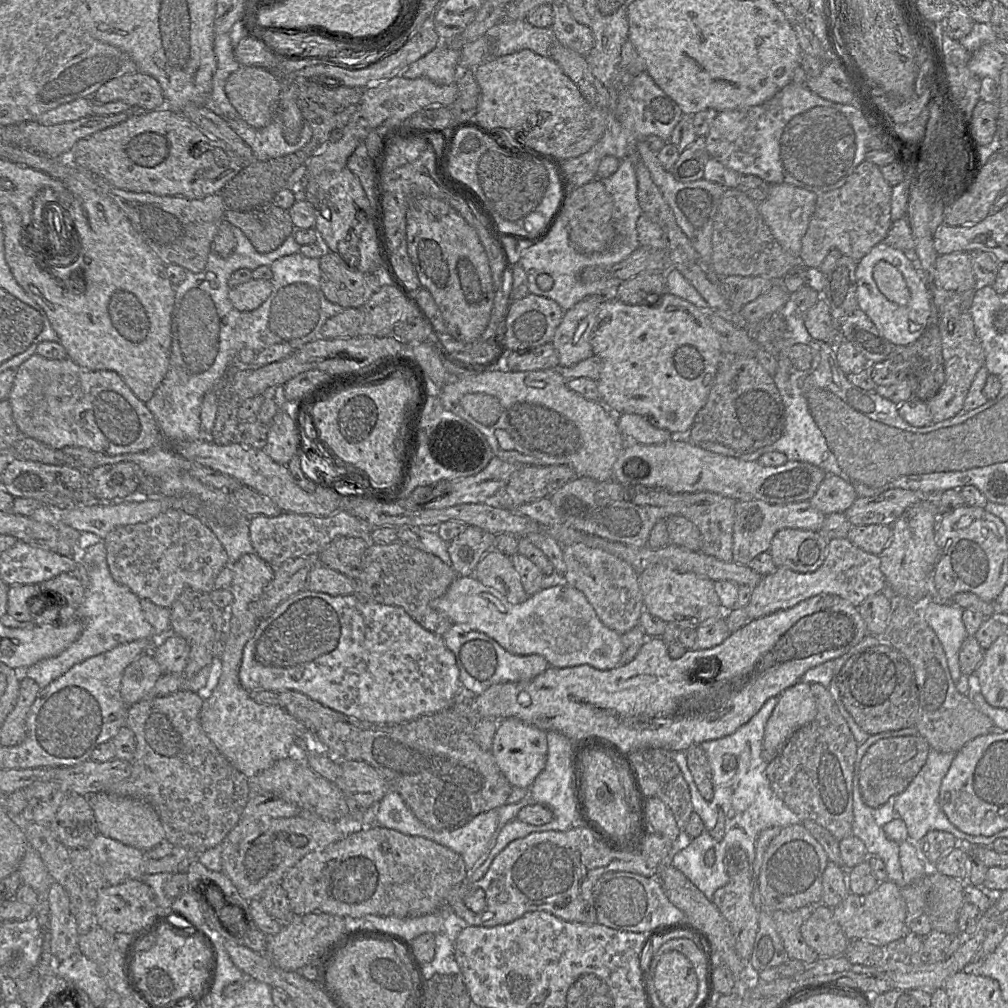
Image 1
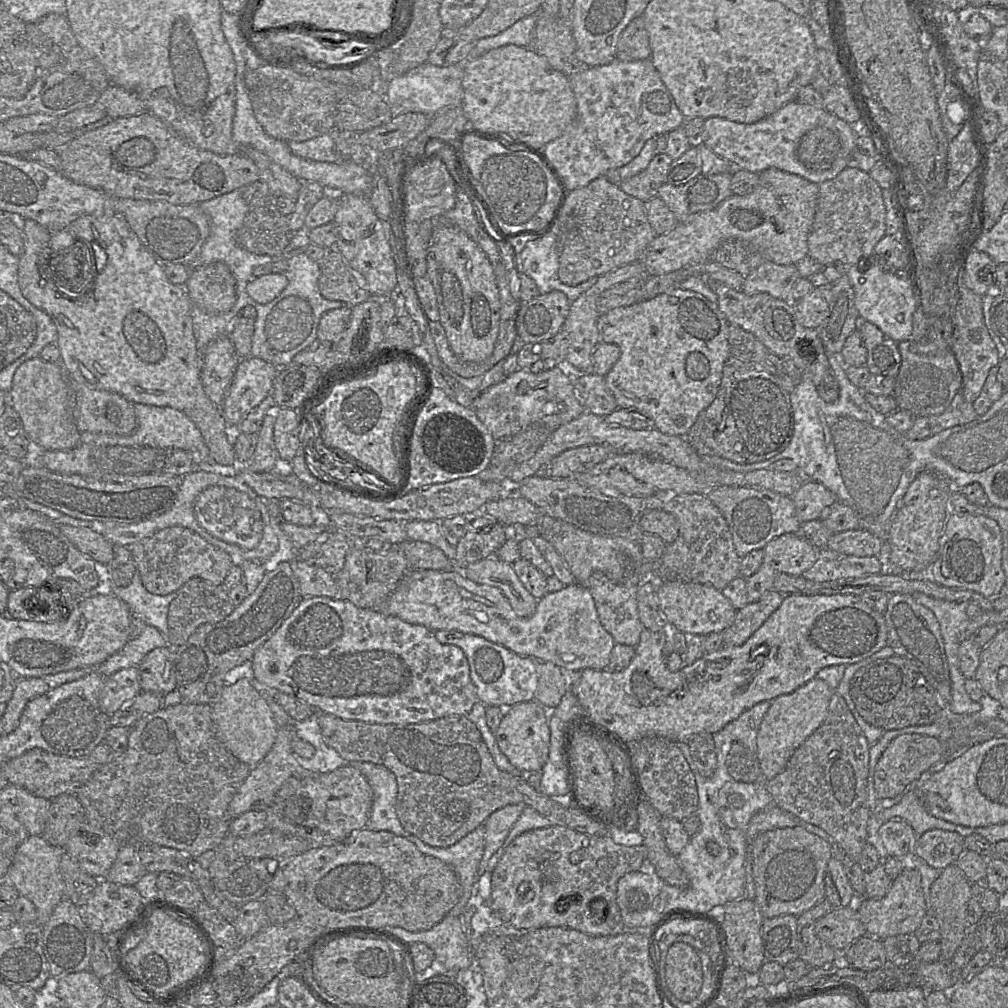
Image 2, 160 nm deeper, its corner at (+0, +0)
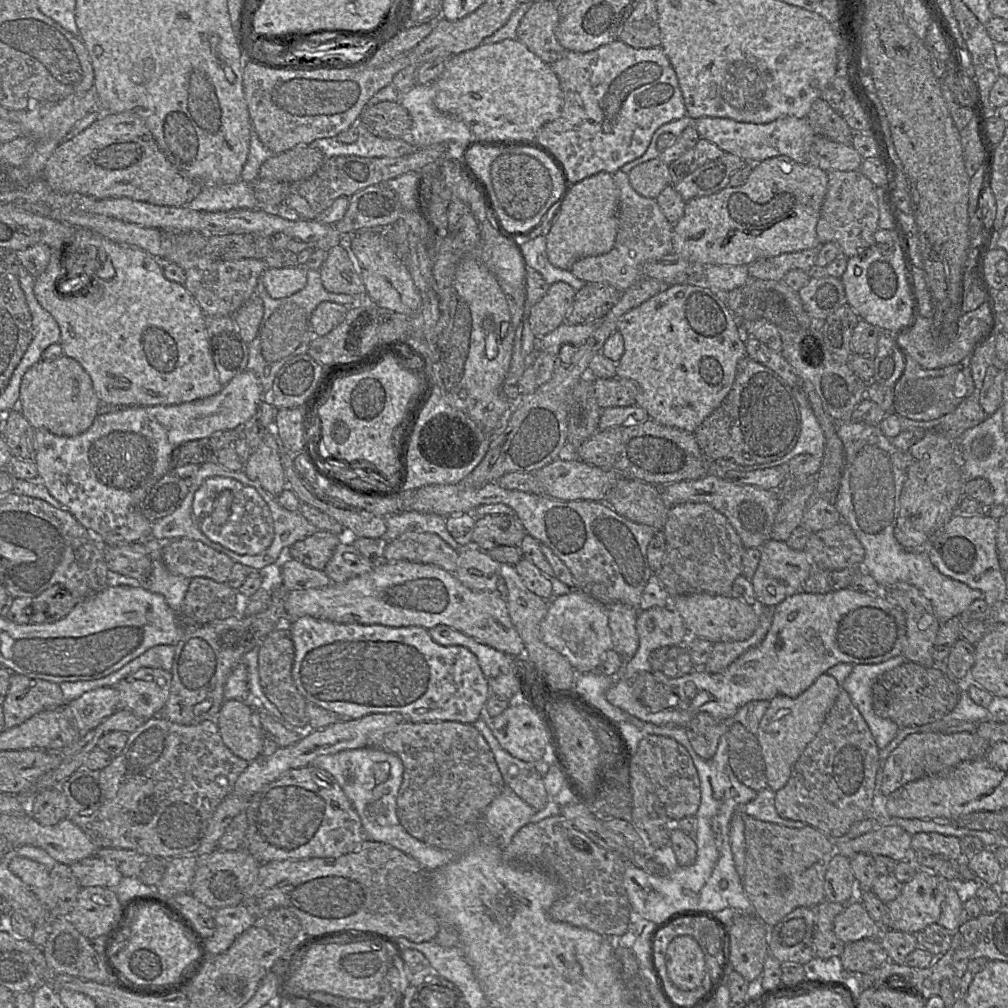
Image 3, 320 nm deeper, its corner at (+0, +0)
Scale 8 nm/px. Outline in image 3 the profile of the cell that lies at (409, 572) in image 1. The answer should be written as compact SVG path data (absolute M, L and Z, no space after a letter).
M339 544L323 571L331 584L342 584L371 571L381 562L364 557L353 545Z

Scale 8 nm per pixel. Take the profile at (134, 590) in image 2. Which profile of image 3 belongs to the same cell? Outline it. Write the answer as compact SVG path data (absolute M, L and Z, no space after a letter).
M152 537L142 541L142 543L152 561L152 572L142 584L142 587L150 592L162 595L168 606L178 612L191 579L172 574L167 570L161 557L161 547L159 543L152 541Z

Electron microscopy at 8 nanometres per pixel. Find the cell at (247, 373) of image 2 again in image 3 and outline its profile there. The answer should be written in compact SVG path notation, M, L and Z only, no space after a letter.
M244 370L217 394L177 405L114 408L98 414L86 431L75 436L59 436L46 429L35 429L34 462L38 479L101 545L123 546L142 542L151 537L153 523L141 514L139 503L171 468L173 450L186 441L208 438L217 431L241 429L255 414L262 398L263 391L258 377L254 372Z

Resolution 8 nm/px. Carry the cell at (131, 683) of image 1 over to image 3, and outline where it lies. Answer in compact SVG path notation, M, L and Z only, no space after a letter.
M100 687L83 693L67 703L81 734L98 726L119 709L120 696L116 687Z

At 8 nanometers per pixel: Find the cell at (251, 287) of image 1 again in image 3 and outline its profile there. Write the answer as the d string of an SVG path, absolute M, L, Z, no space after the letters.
M299 266L267 268L263 272L263 284L273 299L291 296L303 289L306 282L306 269Z

